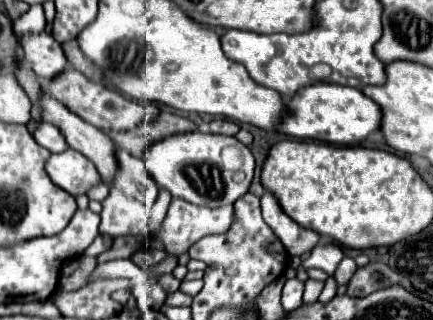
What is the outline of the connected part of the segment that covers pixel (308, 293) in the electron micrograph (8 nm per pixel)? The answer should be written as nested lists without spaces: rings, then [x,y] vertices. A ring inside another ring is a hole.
[[[308,279],[308,281],[306,281],[306,287],[304,287],[304,303],[314,303],[314,301],[318,301],[318,295],[320,295],[322,287],[324,287],[322,281]]]

